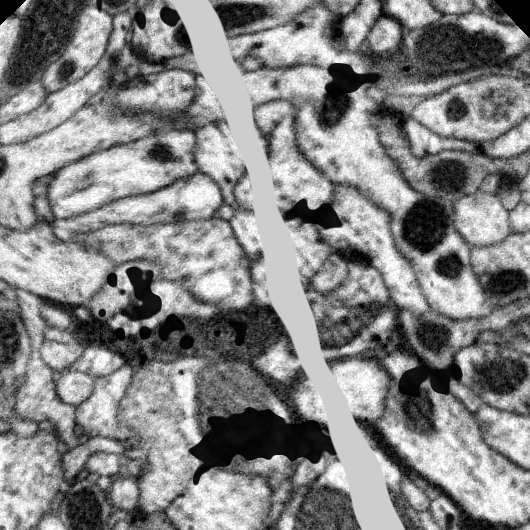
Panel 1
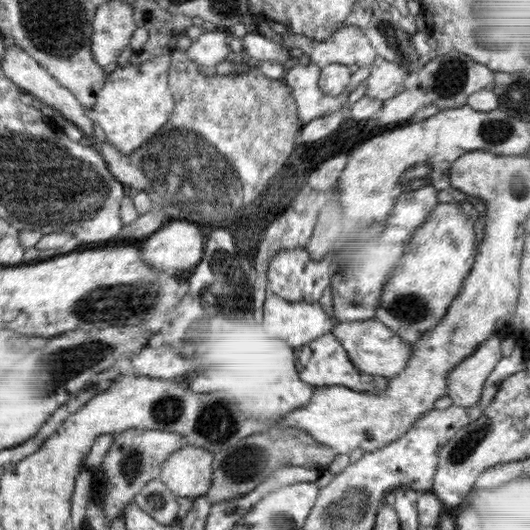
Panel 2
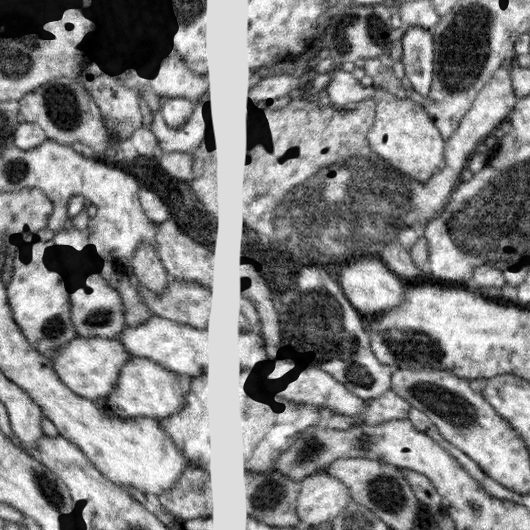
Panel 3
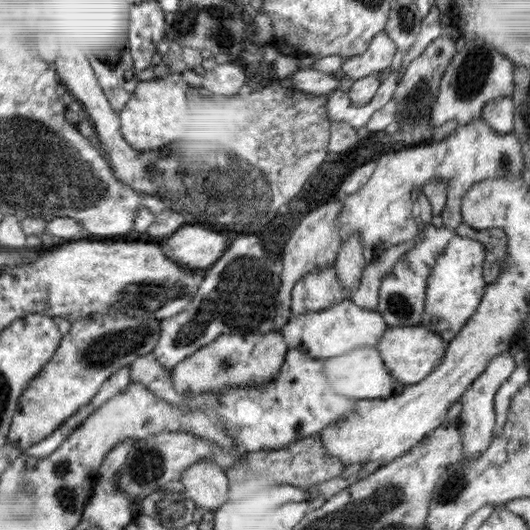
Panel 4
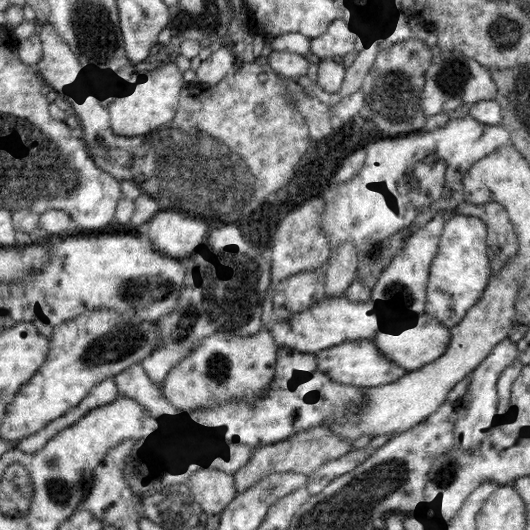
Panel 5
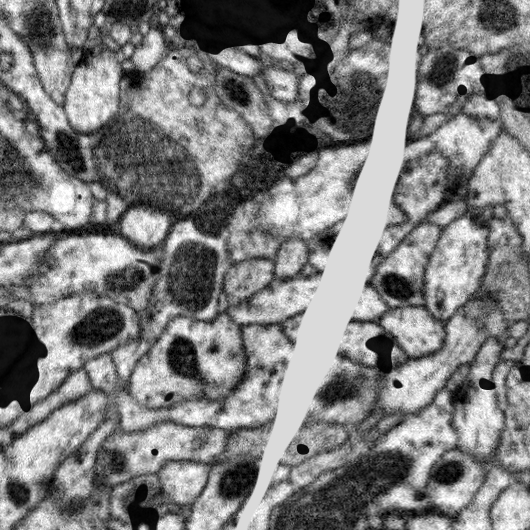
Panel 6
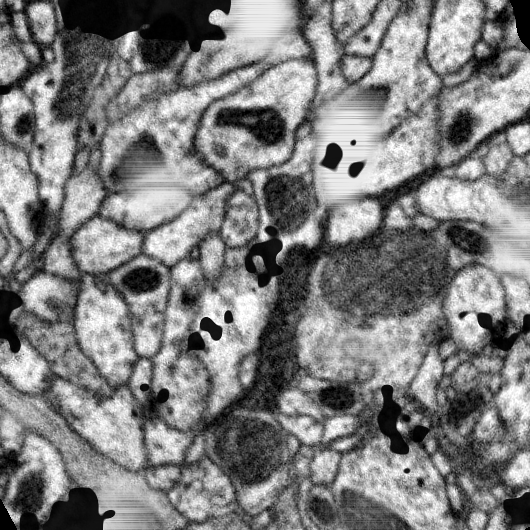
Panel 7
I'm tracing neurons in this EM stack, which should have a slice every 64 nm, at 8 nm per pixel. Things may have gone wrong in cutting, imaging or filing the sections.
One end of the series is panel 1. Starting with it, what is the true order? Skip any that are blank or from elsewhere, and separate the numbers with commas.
1, 2, 3, 4, 5, 6, 7

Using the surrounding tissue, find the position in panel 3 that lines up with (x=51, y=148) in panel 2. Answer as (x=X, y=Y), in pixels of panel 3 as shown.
(x=503, y=179)

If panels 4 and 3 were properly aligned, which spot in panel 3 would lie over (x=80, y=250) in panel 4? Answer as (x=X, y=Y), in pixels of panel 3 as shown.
(x=465, y=298)

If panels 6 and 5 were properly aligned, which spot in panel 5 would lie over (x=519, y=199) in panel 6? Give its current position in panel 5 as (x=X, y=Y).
(x=515, y=198)

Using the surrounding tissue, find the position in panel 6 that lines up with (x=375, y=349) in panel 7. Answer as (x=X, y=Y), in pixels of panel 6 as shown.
(x=180, y=108)

